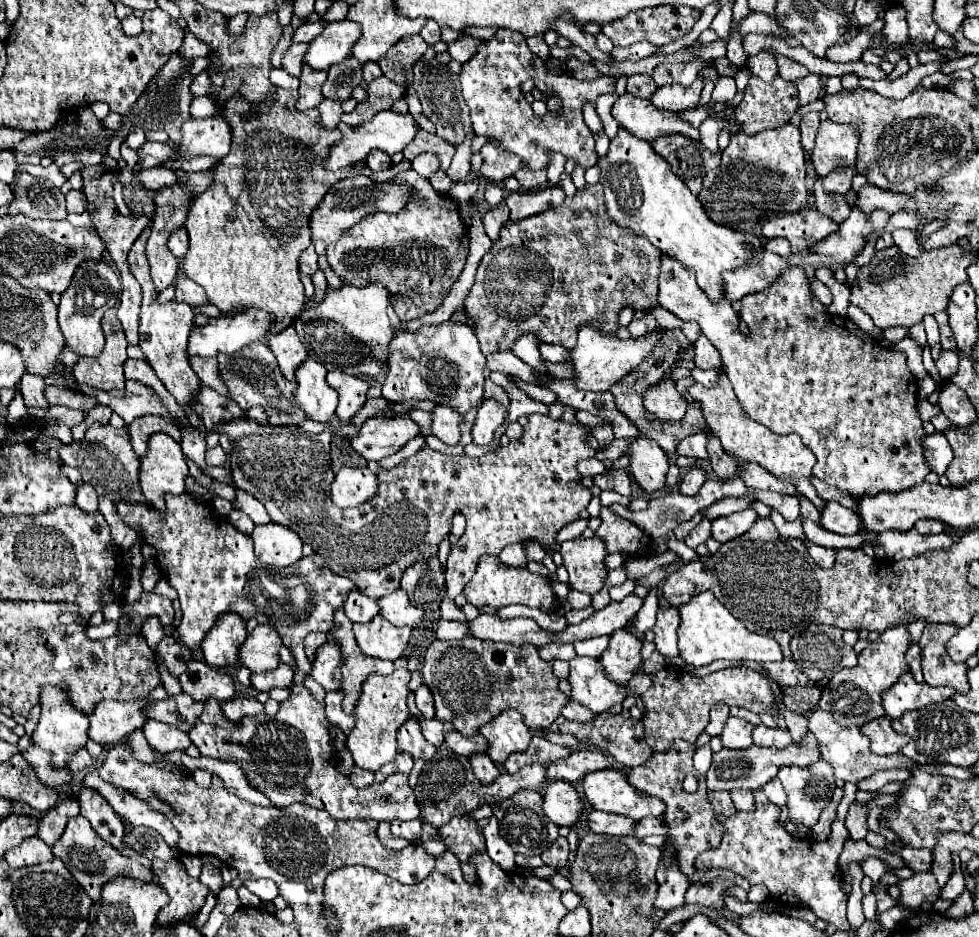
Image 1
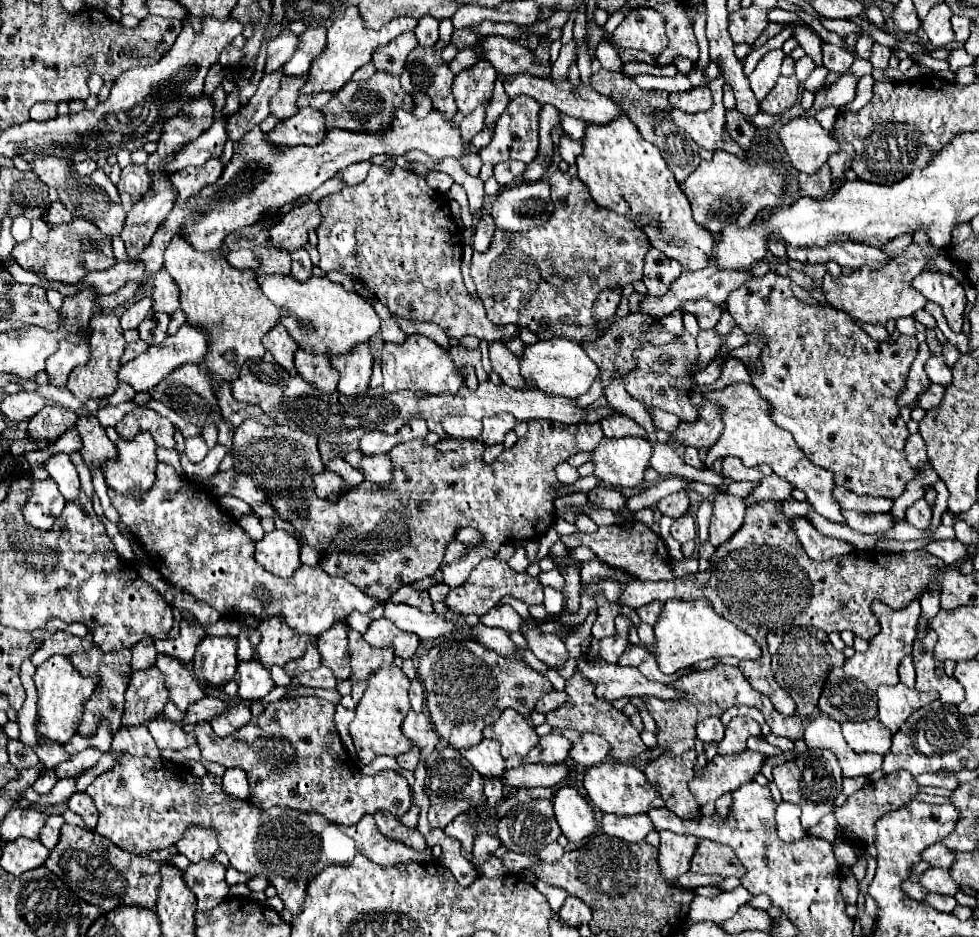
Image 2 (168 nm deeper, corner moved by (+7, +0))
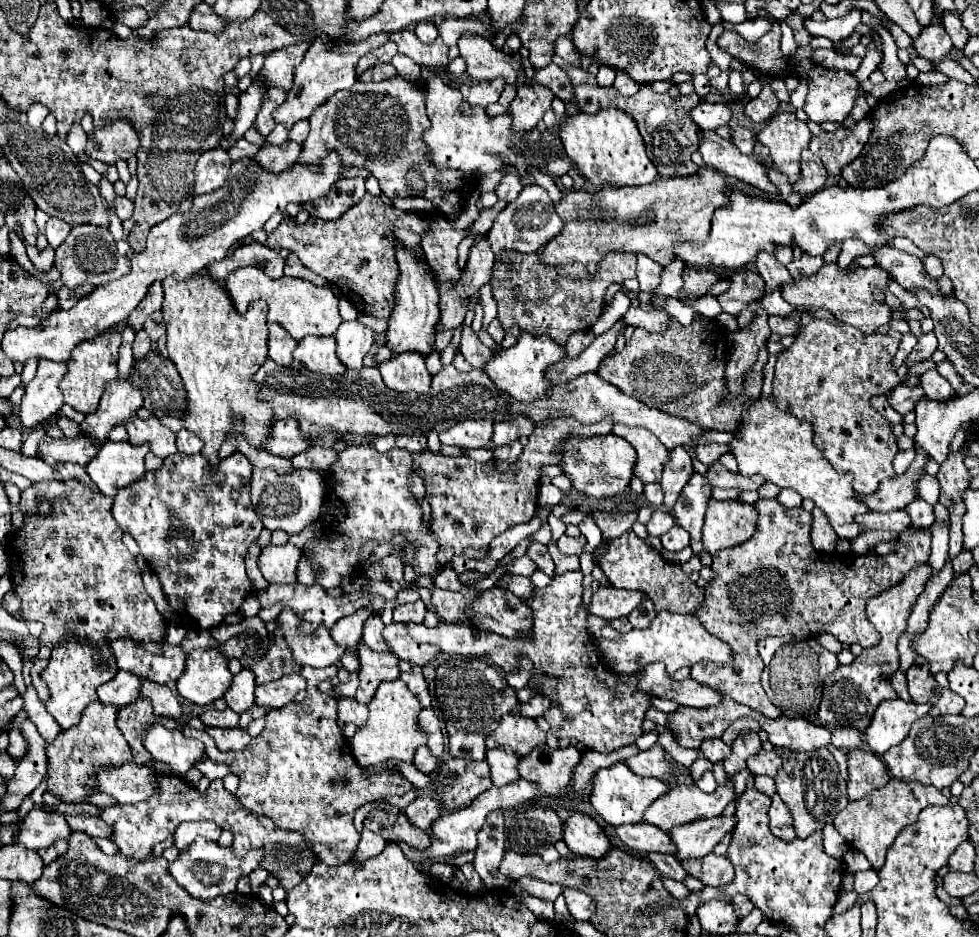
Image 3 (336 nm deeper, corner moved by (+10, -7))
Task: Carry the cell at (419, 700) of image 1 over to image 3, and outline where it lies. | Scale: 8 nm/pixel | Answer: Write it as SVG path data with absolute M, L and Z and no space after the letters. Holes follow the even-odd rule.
M401 672L401 680L407 682L409 690L421 700L423 708L429 708L431 706L431 694L429 694L429 684L427 680L423 678L423 674L417 674L417 672Z

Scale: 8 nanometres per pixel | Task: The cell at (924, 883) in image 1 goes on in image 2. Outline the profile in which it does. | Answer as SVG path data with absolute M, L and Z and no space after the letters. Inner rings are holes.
M926 869L924 875L918 879L918 883L928 891L928 893L942 893L942 895L954 895L960 887L956 881L950 877L948 869Z

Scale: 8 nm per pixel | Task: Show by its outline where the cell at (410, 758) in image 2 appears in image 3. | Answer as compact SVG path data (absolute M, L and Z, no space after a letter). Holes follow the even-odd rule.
M421 746L421 748L417 750L417 754L415 754L413 764L415 764L415 768L417 768L417 770L421 770L423 774L431 774L431 772L437 768L439 758L437 758L437 756L433 756L433 754L429 752L429 748L427 748L427 746Z

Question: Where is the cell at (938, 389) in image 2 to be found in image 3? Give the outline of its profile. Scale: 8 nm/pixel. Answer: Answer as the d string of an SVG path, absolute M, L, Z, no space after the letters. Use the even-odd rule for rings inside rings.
M905 384L897 386L895 390L889 392L889 404L893 410L897 410L901 416L911 412L915 404L925 396L923 388L907 388Z

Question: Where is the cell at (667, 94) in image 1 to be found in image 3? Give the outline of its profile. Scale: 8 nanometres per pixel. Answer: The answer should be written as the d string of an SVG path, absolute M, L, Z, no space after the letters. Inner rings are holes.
M703 102L691 110L691 118L701 130L715 130L723 124L729 124L731 106L729 106L729 102L725 102L725 104L723 102L717 102L717 104Z

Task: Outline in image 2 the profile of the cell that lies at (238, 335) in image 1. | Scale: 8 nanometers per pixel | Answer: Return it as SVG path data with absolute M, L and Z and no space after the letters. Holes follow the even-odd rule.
M184 323L174 335L166 337L160 345L148 347L146 353L142 353L136 359L122 365L122 369L118 371L118 379L130 383L136 391L148 391L158 381L168 377L168 373L172 373L172 369L178 369L180 365L186 365L186 363L200 365L206 355L208 355L208 331L200 329L200 325Z

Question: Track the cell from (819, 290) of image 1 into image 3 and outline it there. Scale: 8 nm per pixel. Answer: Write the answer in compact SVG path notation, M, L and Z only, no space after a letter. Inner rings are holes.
M759 252L755 266L757 266L759 276L765 280L765 292L767 294L771 294L777 286L787 284L787 280L793 280L789 270L783 264L779 264L775 260L775 254L771 254L771 252Z

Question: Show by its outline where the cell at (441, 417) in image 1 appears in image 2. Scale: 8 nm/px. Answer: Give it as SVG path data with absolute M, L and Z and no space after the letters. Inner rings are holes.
M446 415L442 421L444 431L452 439L480 439L482 423L464 415Z

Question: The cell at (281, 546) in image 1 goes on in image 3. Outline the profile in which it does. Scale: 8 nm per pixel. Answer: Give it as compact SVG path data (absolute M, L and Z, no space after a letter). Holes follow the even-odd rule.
M293 544L267 546L259 554L259 570L269 584L293 584L297 582L297 564L301 550Z

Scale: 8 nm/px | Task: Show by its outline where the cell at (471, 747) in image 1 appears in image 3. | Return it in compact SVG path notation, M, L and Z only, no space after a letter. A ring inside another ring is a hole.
M505 746L487 750L487 762L491 766L491 778L493 778L495 786L507 786L521 778L517 772L519 760L521 760L521 756L517 756L517 752L513 752L511 748L505 748Z

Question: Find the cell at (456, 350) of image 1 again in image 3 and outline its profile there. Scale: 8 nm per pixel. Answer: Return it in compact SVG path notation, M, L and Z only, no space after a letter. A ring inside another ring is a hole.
M405 352L379 364L383 382L397 392L427 394L431 388L431 374L425 368L425 358L417 352Z

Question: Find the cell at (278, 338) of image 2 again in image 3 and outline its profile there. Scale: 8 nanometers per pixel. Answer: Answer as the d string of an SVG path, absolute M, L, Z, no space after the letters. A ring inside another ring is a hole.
M269 324L269 358L281 366L293 366L293 350L297 340L281 328L281 324Z

